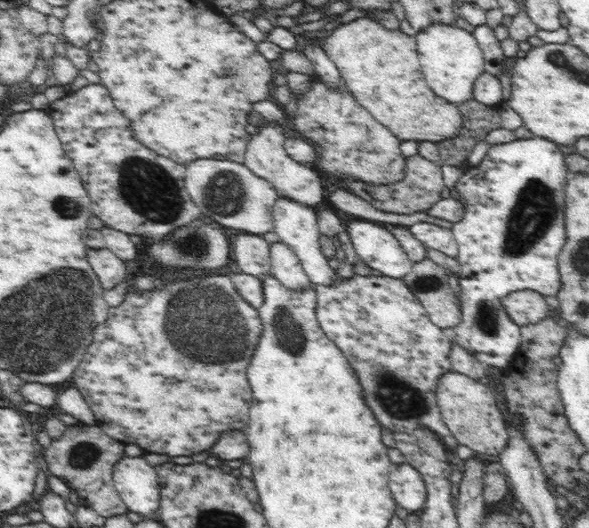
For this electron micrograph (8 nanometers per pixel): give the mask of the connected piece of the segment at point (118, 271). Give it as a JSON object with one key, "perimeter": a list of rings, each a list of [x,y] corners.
{"perimeter":[[[91,249],[87,252],[87,260],[101,281],[105,290],[115,288],[117,284],[126,279],[125,261],[115,256],[109,249]]]}

